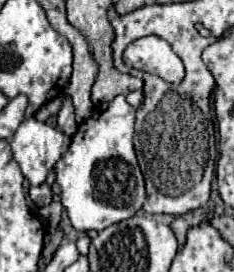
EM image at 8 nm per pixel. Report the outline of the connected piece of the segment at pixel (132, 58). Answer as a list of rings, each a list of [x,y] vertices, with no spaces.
[[[143,36],[133,40],[123,52],[123,62],[129,68],[151,72],[171,84],[179,84],[185,68],[173,48],[159,36]]]

